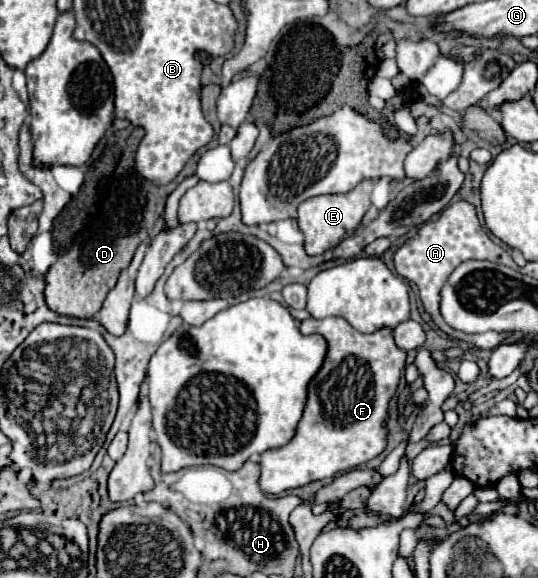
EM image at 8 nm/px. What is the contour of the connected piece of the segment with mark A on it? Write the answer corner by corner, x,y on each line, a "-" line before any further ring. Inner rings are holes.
458,200
454,204
450,204
448,208
444,208
436,220
426,222
416,236
412,236
410,240
406,240
394,254
394,268
400,276
404,276
406,280
412,280
418,290
420,290
420,300
424,304
424,310
432,316
434,324
446,332
450,338
456,340
464,340
464,342
472,342
478,348
496,348
500,342
504,342
508,336
506,334
498,334
498,332
482,332
482,334
466,334
460,330
450,328
440,314
440,292
442,292
442,284
446,284
450,272
454,272
454,268
466,260
488,260
488,262
496,262
496,264
506,264
514,270
520,270
512,256
500,248
498,244
494,244
488,234
484,232
478,216
476,216
476,208
466,202
466,200

